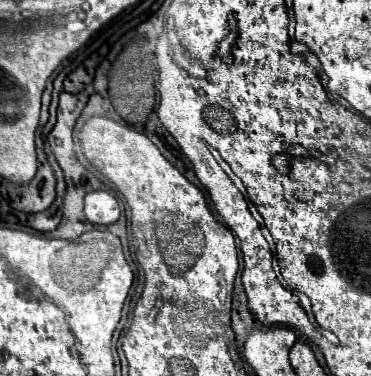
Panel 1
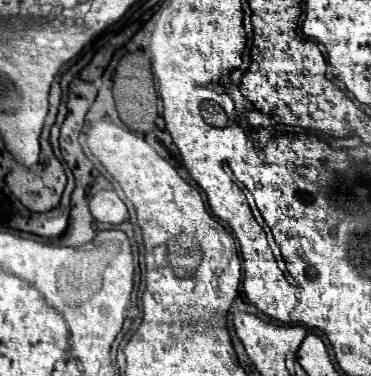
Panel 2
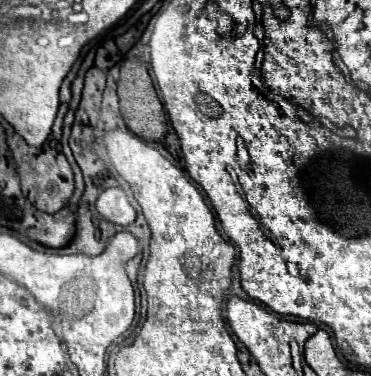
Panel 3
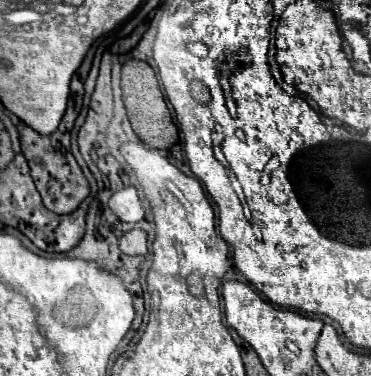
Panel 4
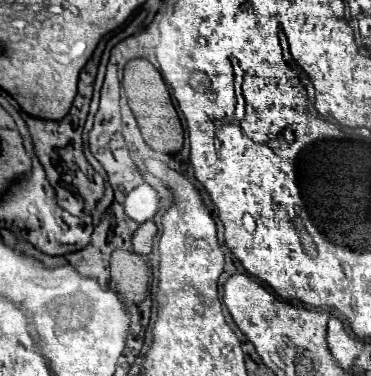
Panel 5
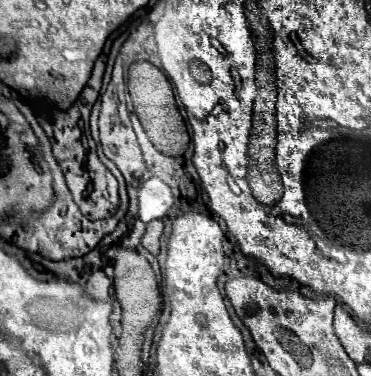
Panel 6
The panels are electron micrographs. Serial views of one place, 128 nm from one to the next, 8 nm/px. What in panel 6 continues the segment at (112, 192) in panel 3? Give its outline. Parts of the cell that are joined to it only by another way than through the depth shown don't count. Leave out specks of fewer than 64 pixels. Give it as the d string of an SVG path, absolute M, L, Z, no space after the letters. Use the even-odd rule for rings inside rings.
M156 176L148 178L138 188L138 218L142 222L150 222L156 218L164 218L172 208L174 198L170 188Z

